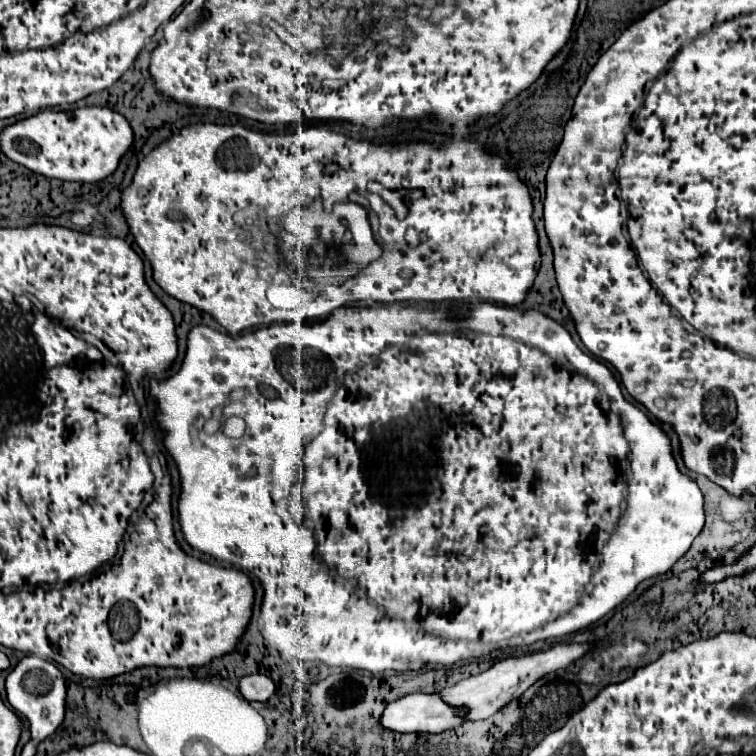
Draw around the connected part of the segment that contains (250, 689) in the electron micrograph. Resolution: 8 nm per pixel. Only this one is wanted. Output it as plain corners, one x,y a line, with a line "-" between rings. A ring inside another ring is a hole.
248,675
240,681
240,693
248,701
268,701
272,695
276,695
276,683
266,675

